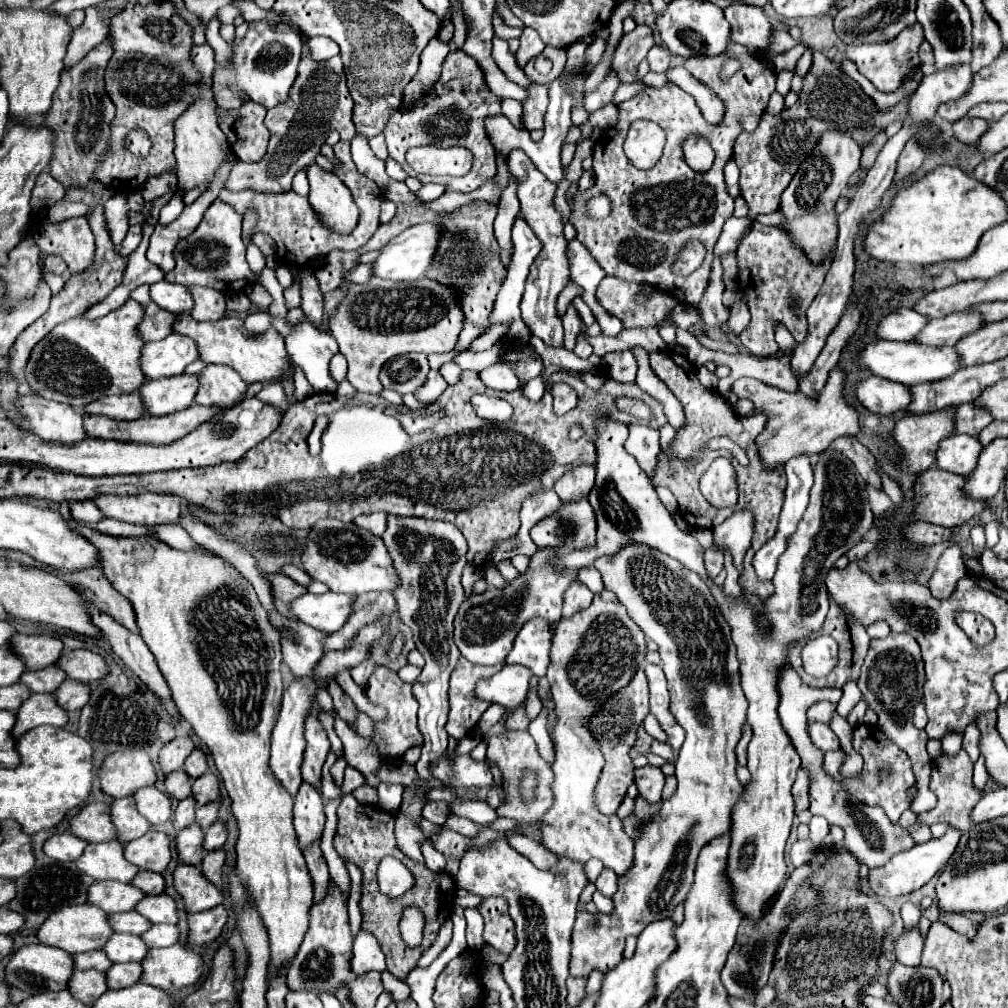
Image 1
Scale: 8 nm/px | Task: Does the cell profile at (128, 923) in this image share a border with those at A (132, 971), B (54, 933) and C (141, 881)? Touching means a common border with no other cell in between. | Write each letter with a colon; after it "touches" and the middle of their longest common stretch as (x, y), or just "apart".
A: apart
B: touches (109, 924)
C: apart

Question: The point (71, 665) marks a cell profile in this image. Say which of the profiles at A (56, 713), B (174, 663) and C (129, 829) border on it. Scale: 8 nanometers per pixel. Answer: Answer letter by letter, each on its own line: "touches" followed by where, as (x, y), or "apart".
A: apart
B: apart
C: apart

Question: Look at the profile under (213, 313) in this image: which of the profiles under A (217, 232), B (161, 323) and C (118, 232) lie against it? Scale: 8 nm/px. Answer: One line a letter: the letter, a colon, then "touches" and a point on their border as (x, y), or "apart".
A: touches (209, 287)
B: apart
C: apart

